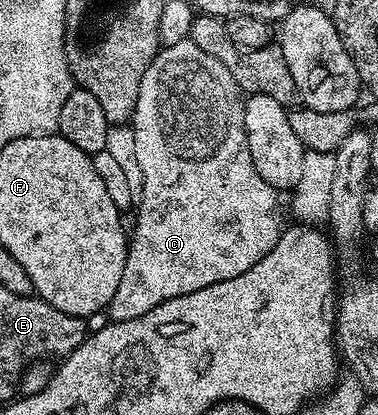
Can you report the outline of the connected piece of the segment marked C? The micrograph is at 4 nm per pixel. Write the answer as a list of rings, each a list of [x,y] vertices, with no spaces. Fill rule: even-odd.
[[[189,41],[164,46],[155,60],[145,69],[145,77],[141,77],[141,89],[137,89],[137,105],[130,117],[129,126],[133,129],[133,138],[137,144],[137,162],[141,165],[141,197],[137,200],[139,216],[135,219],[135,232],[131,231],[127,244],[127,260],[125,273],[121,273],[121,281],[117,285],[117,293],[113,293],[113,301],[107,306],[106,314],[114,322],[133,321],[133,317],[141,317],[149,313],[149,309],[157,309],[165,301],[173,297],[181,297],[185,293],[197,293],[197,289],[205,289],[205,285],[217,285],[217,281],[229,281],[229,277],[238,277],[245,273],[277,245],[279,233],[285,226],[285,220],[279,216],[280,192],[269,185],[257,173],[257,165],[253,165],[253,157],[249,157],[249,141],[245,133],[244,92],[240,91],[237,81],[233,81],[233,73],[217,61],[217,57],[209,57],[205,49],[199,49]]]

